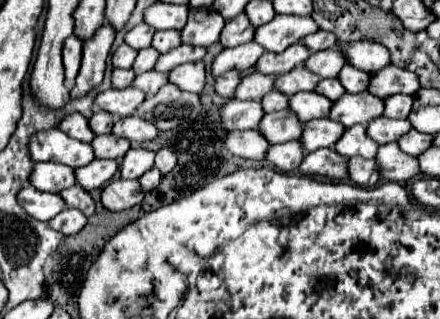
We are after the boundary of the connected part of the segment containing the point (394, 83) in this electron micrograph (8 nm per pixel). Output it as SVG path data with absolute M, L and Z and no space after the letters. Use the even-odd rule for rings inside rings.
M394 64L376 72L372 76L370 88L368 88L368 92L372 92L378 98L388 98L394 94L410 94L412 96L418 90L420 90L418 76L414 72L398 68Z

